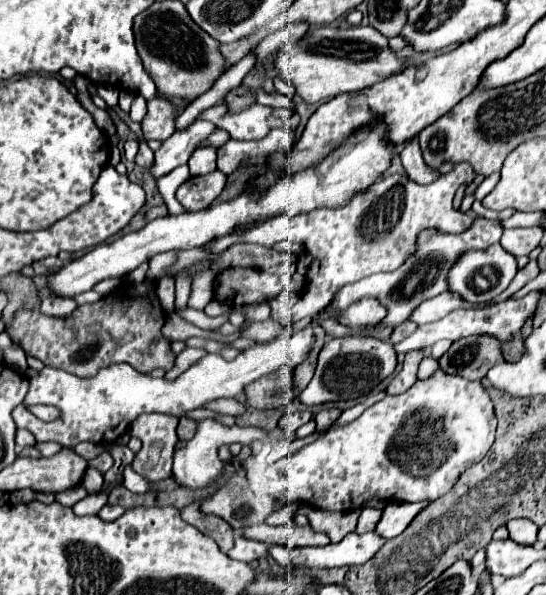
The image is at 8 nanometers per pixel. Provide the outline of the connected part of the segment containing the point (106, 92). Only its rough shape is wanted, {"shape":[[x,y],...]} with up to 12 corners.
{"shape":[[97,85],[97,94],[107,107],[118,104],[120,90],[110,85]]}

